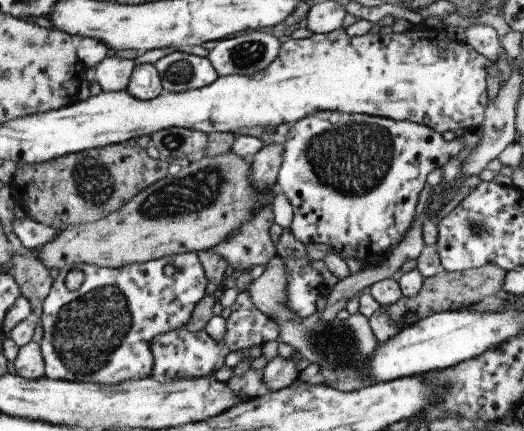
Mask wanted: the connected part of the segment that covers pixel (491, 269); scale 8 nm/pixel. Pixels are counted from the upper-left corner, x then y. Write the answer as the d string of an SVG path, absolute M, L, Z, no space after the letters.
M484 264L477 268L459 271L458 273L447 272L440 268L434 275L423 279L416 295L407 298L401 296L398 301L387 306L384 311L387 313L387 316L401 328L405 325L403 316L408 311L412 311L419 320L433 313L454 311L454 309L460 309L462 306L469 306L474 302L482 300L483 297L498 293L505 275L506 272L494 264Z

